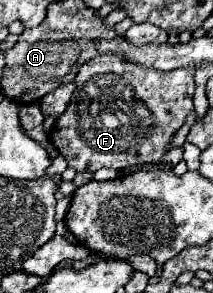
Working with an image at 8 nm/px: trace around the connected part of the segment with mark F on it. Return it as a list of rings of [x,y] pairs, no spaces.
[[[99,55],[79,67],[79,73],[75,77],[77,89],[73,93],[73,101],[69,103],[69,109],[55,121],[49,139],[75,171],[95,173],[101,167],[121,171],[137,163],[159,161],[167,153],[167,141],[193,111],[193,75],[195,69],[175,69],[171,73],[159,73],[157,69],[145,69],[143,65],[129,65],[127,61],[121,61],[121,57]]]

